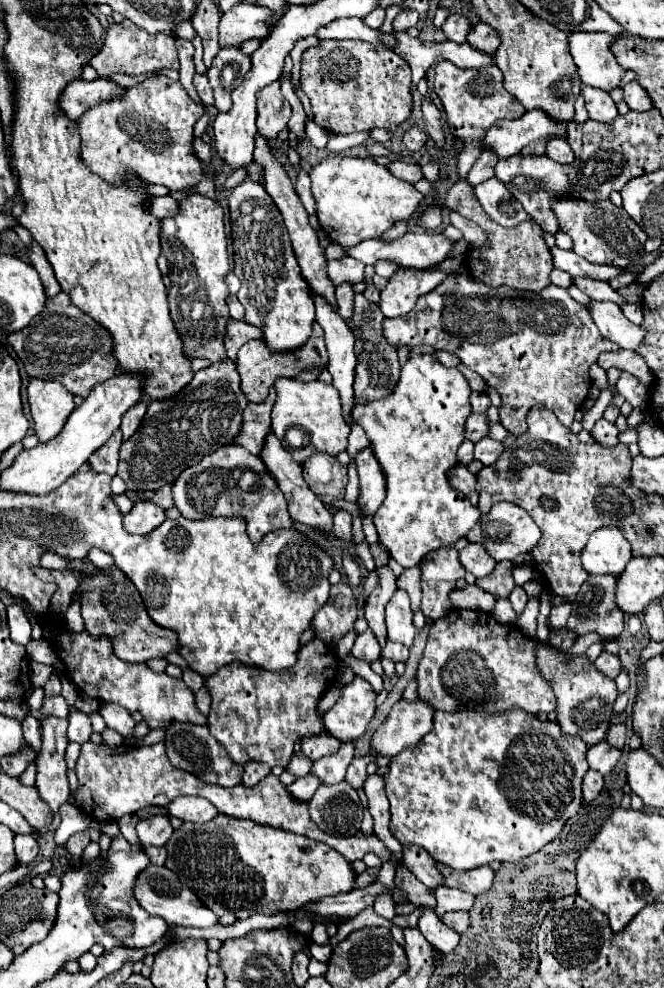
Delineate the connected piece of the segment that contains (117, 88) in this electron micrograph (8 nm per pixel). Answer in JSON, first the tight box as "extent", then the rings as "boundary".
{"extent":[63,79,127,119],"boundary":[[[95,79],[95,81],[75,81],[67,85],[63,91],[63,111],[71,115],[71,119],[79,119],[85,111],[99,103],[107,103],[113,99],[123,99],[127,87],[109,81],[109,79]]]}

